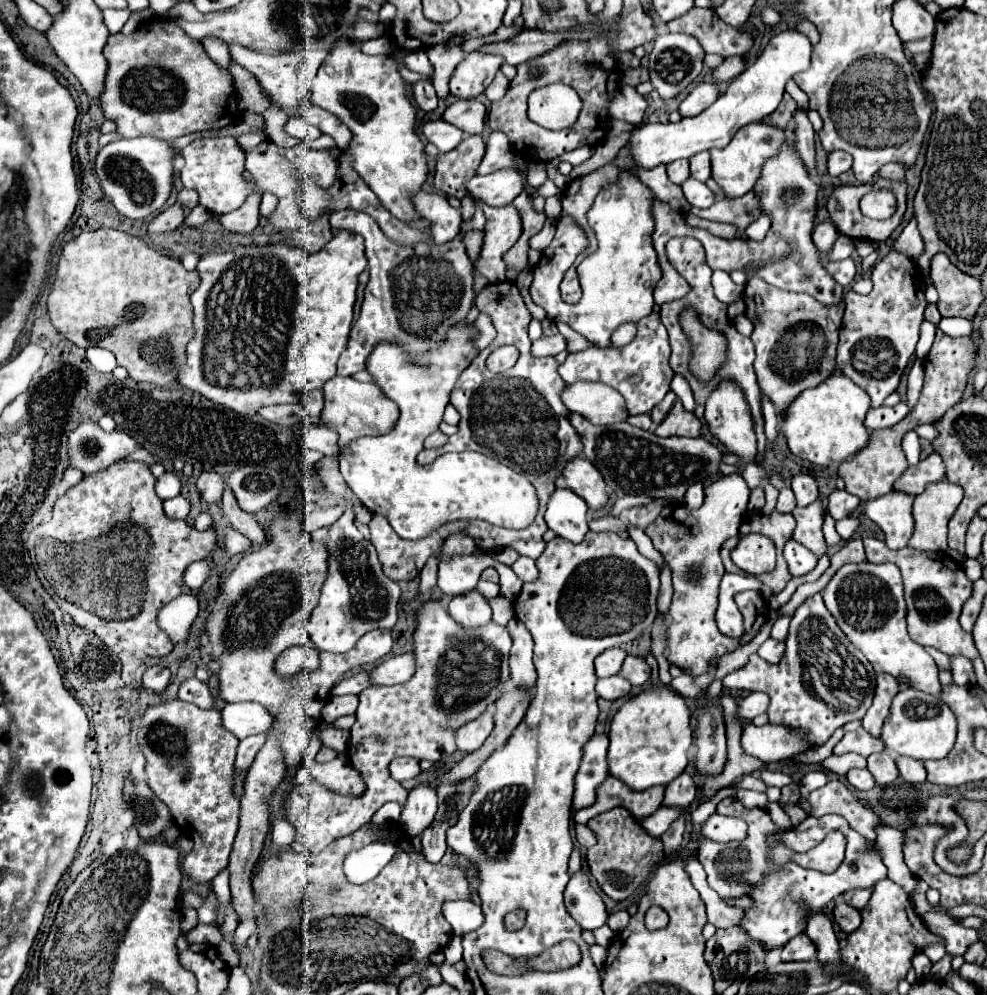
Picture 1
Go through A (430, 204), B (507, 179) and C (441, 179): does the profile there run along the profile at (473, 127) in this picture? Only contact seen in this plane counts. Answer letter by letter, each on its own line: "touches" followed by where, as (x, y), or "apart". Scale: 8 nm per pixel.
A: apart
B: apart
C: touches (474, 134)

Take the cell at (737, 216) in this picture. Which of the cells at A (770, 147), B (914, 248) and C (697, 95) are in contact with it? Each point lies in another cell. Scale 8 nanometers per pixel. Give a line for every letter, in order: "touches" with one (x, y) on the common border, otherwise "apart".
A: touches (739, 196)
B: apart
C: apart

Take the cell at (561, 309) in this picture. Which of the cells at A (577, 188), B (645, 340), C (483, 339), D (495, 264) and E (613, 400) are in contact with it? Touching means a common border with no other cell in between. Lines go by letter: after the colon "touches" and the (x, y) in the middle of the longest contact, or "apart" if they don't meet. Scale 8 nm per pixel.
A: touches (579, 227)
B: touches (599, 347)
C: apart
D: apart
E: apart

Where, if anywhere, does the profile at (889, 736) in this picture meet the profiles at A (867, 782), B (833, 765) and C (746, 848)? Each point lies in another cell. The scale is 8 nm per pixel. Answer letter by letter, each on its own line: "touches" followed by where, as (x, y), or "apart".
A: apart
B: apart
C: apart

